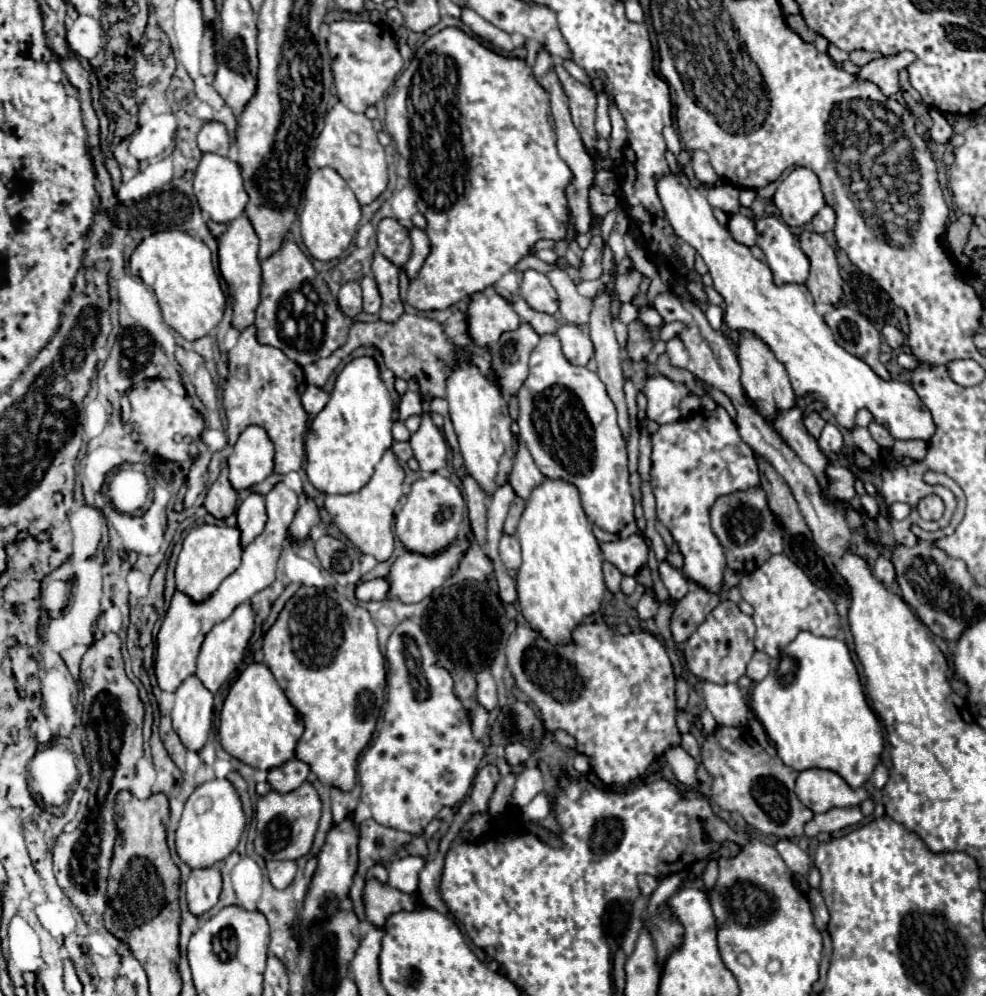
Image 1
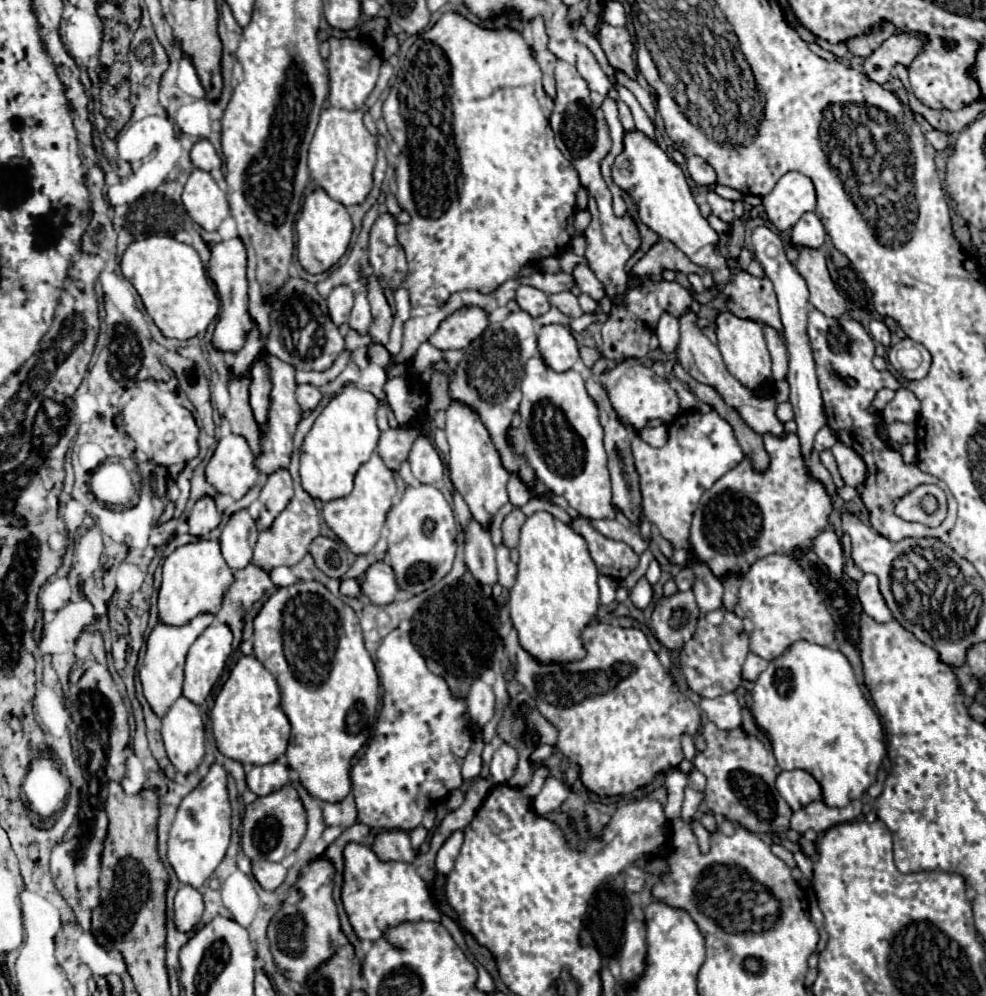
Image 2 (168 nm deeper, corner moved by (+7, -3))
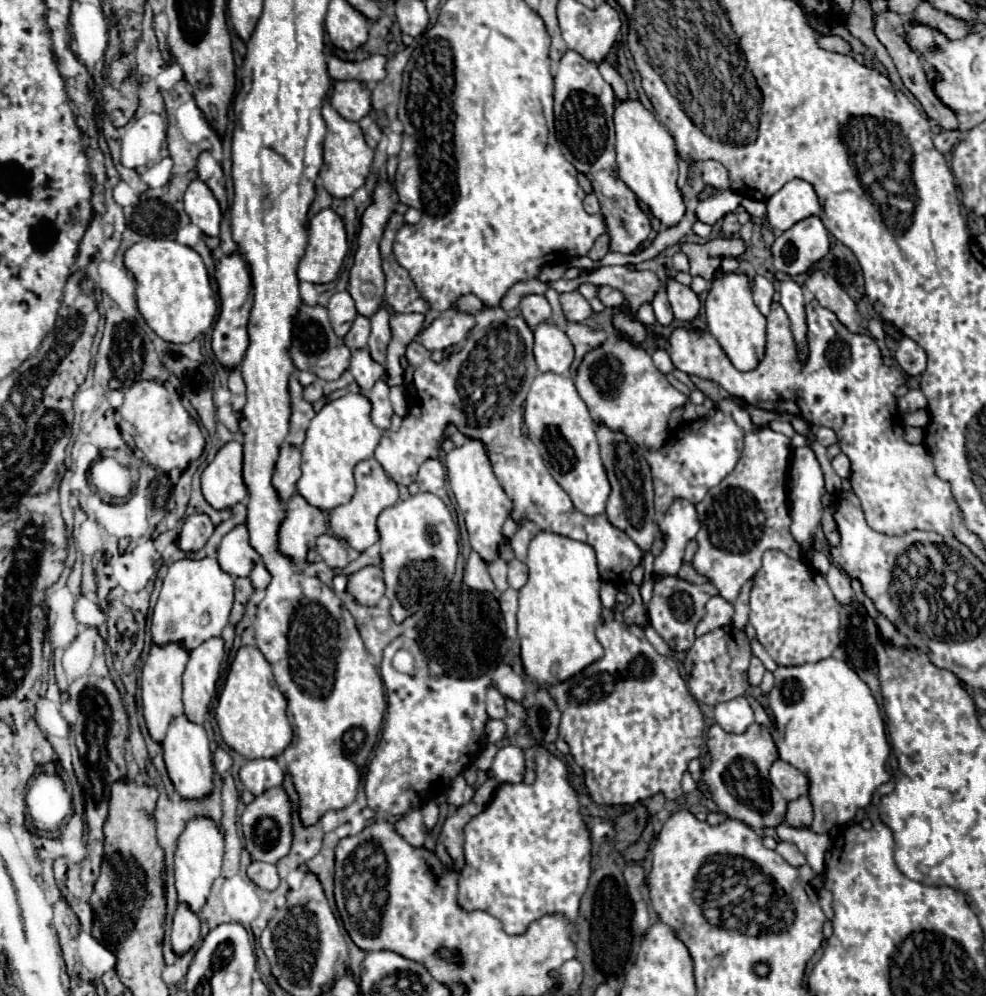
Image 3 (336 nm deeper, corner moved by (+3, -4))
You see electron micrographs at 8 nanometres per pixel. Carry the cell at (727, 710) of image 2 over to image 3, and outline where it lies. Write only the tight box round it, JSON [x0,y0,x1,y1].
[715,697,753,733]

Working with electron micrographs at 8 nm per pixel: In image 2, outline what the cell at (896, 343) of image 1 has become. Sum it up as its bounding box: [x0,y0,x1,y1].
[869,320,891,348]

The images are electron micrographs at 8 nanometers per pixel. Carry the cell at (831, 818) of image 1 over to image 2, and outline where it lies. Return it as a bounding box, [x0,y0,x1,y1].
[791,800,861,834]

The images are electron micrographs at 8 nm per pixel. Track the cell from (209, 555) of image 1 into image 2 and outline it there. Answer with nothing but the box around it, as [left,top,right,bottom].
[157,540,233,626]

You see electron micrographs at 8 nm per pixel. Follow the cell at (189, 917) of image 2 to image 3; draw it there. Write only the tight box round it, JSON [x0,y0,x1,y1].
[171,903,201,953]

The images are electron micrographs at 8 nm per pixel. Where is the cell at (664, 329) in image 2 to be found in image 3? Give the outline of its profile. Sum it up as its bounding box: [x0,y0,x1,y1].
[653,293,673,327]

